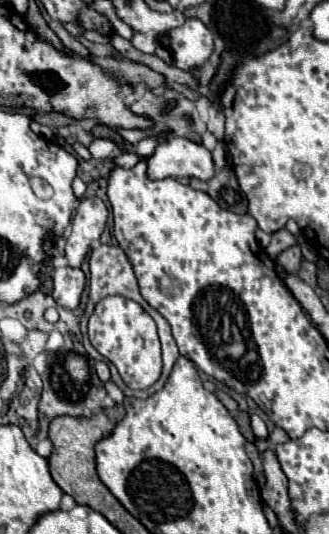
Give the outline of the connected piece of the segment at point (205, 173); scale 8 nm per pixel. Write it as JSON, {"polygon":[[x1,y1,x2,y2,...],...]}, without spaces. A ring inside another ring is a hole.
{"polygon":[[170,137,160,143,146,163,152,179,196,177,200,181,208,181,216,171,212,153,202,143,186,137]]}

